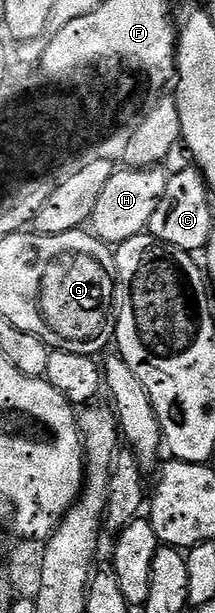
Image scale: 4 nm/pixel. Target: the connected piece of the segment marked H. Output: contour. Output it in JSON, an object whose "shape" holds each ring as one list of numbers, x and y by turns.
{"shape":[[125,166,114,171,107,186,103,186,103,194,99,194,99,202,95,202,91,221,93,235,110,246,122,244,142,235,148,229,151,218,169,185,170,173,164,172,163,169,164,167,161,166,152,168]]}

